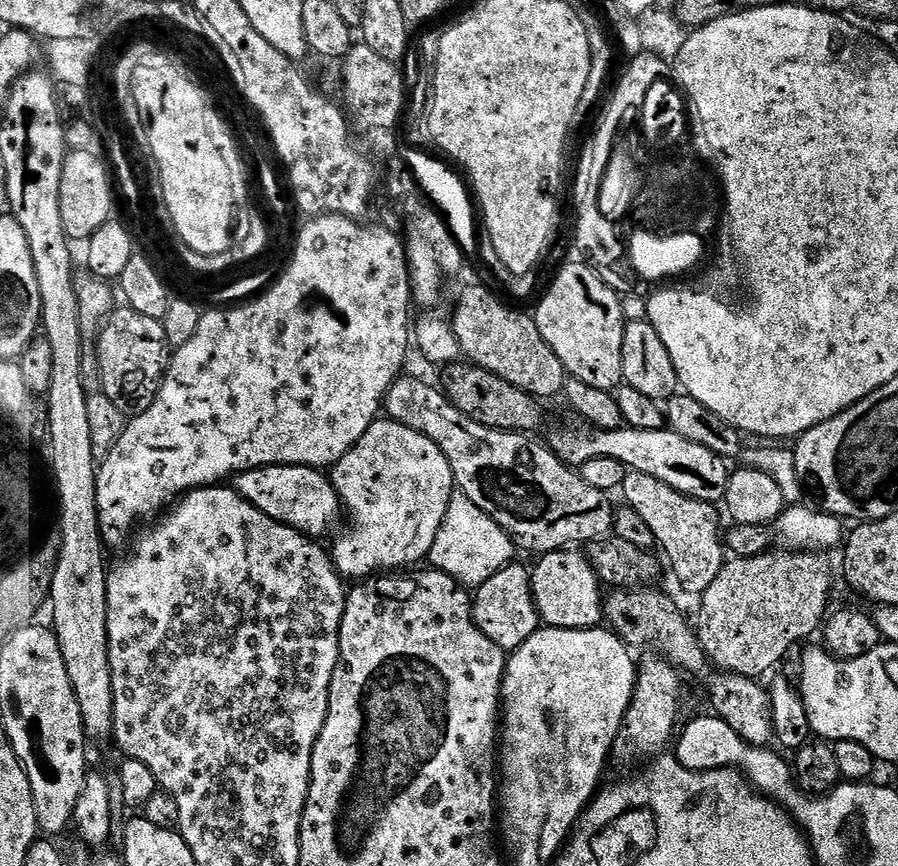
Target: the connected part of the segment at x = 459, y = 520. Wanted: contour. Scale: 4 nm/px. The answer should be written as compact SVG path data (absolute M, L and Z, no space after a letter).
M455 486L444 489L439 516L428 539L426 561L437 576L445 576L456 588L471 588L481 583L493 570L505 563L508 544L504 536L483 516L468 505L468 500Z

